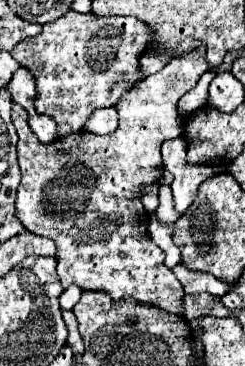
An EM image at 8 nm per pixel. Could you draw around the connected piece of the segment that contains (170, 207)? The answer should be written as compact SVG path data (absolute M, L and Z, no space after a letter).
M160 186L160 206L156 208L156 218L160 218L162 224L174 224L180 214L176 214L172 190L168 186Z

